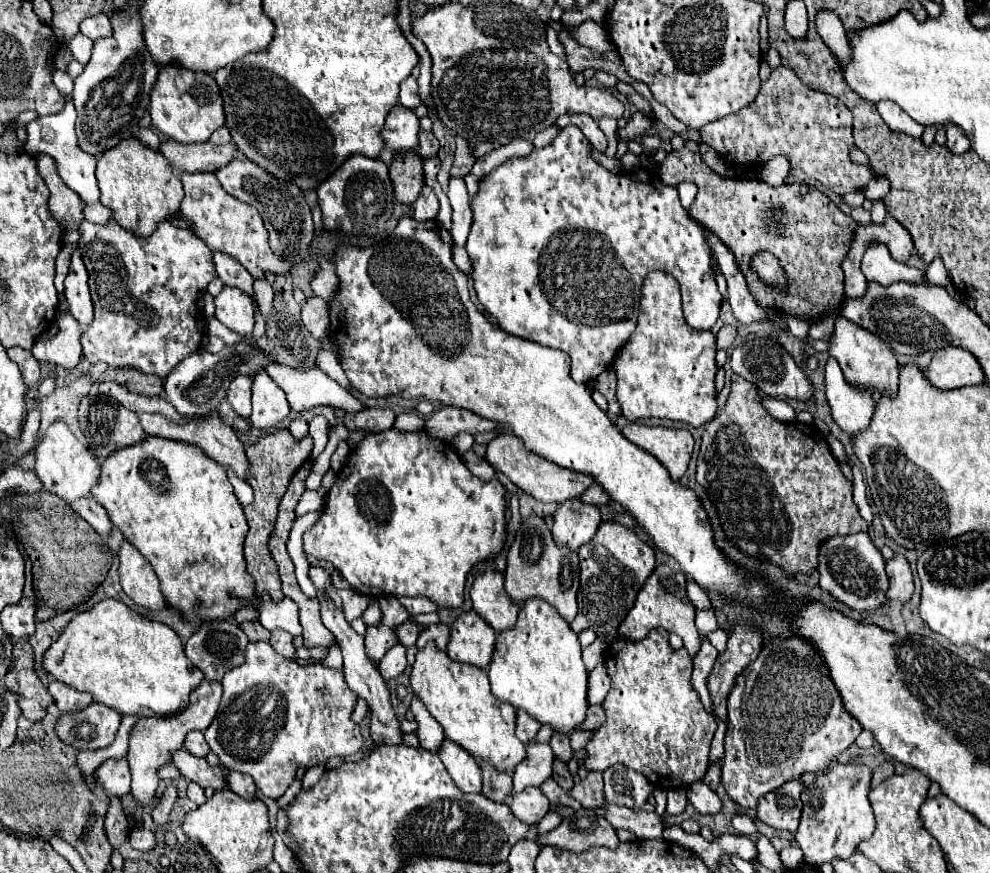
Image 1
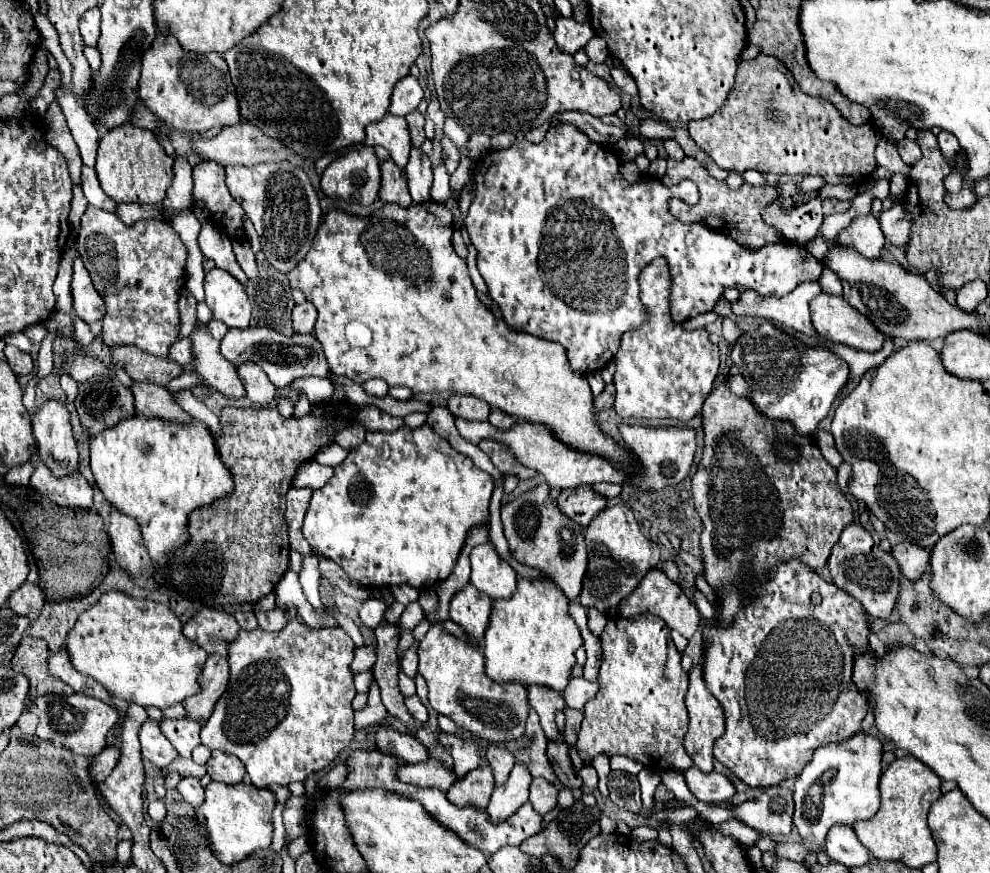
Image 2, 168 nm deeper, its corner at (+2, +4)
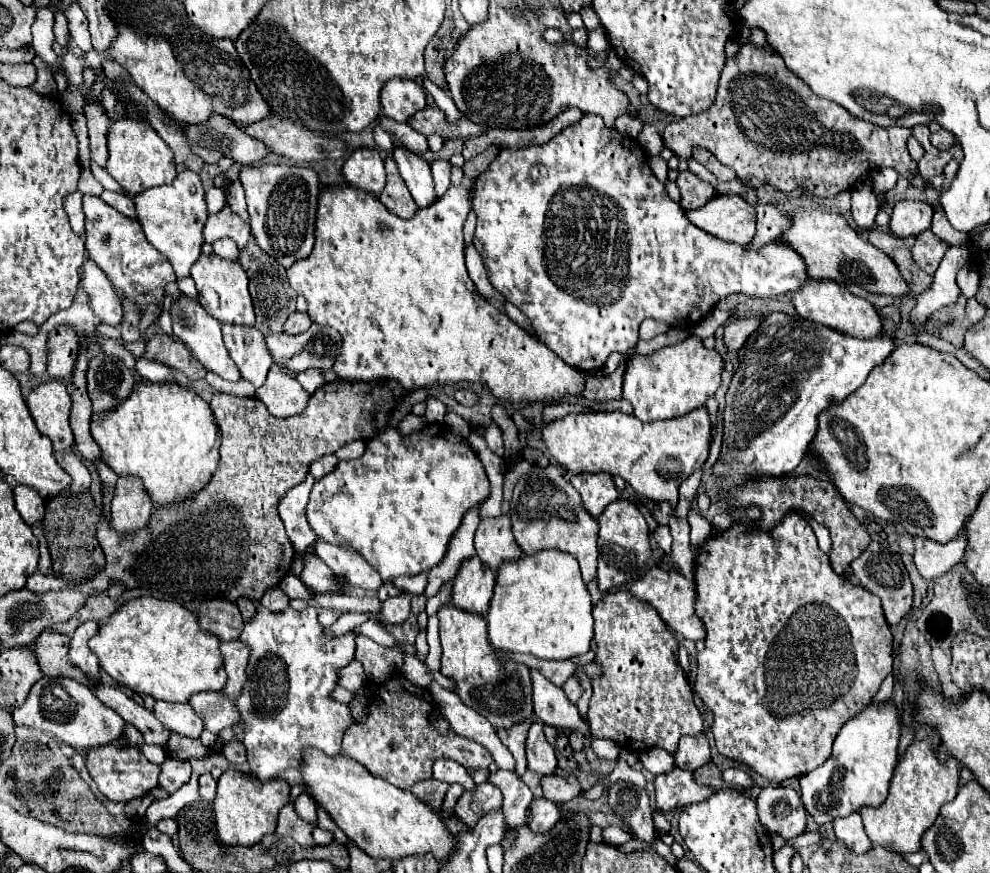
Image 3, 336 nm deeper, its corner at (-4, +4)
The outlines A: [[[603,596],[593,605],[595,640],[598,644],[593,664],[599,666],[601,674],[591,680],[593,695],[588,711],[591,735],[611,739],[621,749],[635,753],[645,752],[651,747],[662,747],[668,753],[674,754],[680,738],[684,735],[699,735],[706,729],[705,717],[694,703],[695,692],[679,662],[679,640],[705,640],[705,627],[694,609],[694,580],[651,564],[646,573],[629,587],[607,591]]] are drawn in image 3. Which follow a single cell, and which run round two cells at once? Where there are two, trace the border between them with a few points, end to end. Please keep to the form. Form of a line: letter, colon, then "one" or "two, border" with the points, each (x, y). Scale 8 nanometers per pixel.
A: two, border (628, 587), (632, 594), (647, 602), (659, 614), (665, 625), (679, 639)

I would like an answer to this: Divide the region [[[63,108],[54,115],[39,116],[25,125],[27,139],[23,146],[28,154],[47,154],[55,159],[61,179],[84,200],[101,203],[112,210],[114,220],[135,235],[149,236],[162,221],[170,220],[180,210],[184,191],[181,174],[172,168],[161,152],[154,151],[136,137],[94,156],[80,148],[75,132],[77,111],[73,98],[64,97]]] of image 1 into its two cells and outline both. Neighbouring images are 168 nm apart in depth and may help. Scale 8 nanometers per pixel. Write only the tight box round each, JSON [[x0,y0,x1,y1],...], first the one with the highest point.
[[23,96,101,204],[95,137,184,237]]

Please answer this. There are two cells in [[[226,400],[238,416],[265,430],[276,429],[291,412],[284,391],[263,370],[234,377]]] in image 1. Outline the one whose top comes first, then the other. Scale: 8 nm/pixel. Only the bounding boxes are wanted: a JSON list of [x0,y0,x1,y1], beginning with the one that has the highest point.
[[251,373,291,429],[226,375,253,419]]

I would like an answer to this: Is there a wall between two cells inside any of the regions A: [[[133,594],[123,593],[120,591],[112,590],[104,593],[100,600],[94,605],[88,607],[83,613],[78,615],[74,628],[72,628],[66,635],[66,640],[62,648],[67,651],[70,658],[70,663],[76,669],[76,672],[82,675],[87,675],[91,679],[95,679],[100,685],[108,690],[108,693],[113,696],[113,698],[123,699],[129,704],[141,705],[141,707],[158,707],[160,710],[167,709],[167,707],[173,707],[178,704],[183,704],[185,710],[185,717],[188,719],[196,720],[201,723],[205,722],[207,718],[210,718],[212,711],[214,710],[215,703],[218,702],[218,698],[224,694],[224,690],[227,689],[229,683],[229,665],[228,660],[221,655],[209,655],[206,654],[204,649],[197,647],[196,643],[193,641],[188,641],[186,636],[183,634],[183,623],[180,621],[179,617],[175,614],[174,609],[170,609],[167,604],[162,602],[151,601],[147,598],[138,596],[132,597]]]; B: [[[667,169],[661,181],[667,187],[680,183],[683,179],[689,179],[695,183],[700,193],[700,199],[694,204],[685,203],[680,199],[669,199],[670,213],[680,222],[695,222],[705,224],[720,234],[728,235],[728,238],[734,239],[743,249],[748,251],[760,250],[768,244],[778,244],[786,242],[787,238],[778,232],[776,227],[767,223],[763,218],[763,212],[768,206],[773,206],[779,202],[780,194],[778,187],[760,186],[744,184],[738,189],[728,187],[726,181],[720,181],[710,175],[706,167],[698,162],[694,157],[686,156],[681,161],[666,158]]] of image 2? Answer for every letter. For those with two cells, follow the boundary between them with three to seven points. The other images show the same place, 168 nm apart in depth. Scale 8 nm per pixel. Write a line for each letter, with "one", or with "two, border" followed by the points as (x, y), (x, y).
A: two, border (208, 656), (196, 680), (199, 687), (198, 690), (183, 703)
B: one

